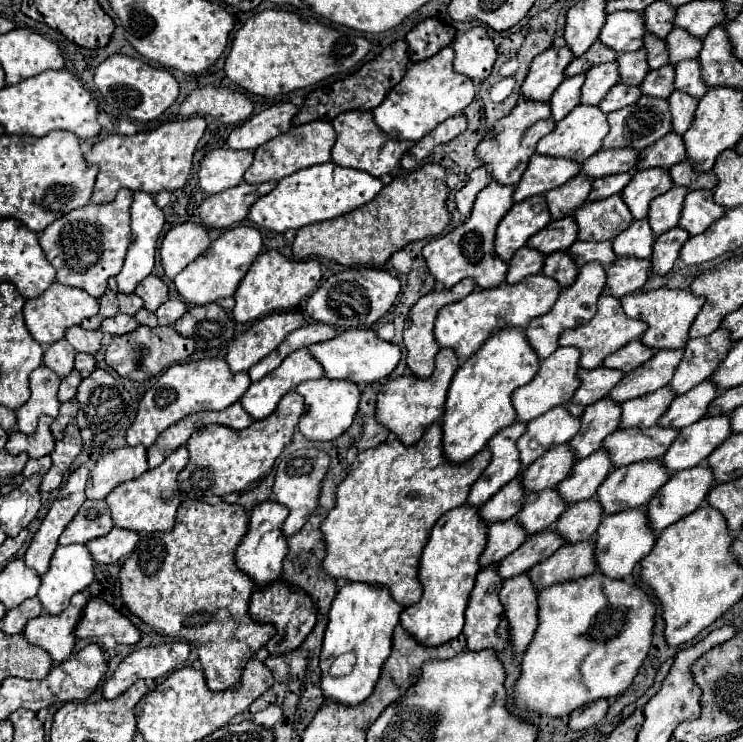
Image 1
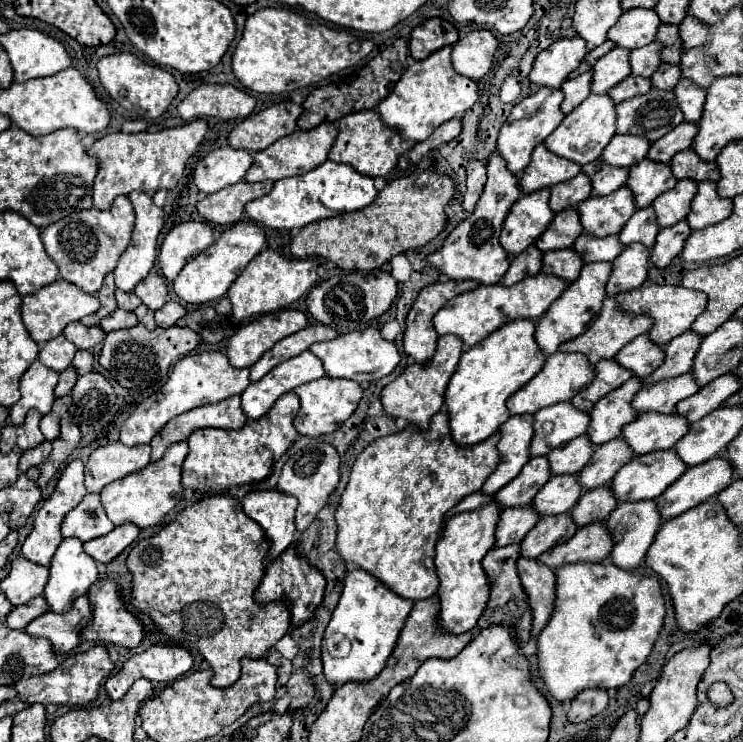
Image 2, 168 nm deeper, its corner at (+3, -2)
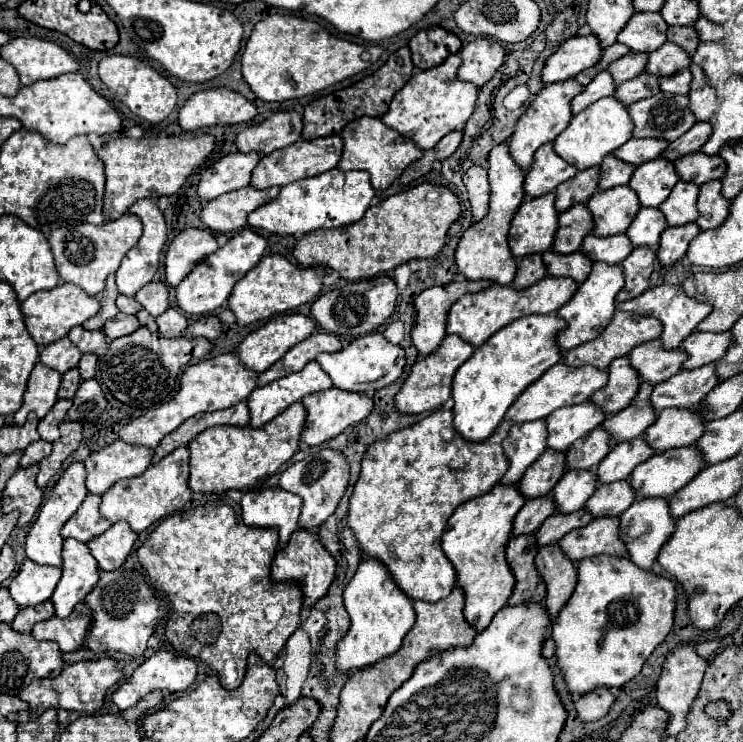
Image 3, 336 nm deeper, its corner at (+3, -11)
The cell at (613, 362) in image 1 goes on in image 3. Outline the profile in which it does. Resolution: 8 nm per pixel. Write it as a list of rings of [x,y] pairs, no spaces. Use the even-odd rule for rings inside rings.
[[[655,338],[647,344],[641,344],[629,354],[631,364],[637,368],[643,380],[651,382],[653,386],[659,382],[665,382],[667,378],[675,376],[679,368],[685,364],[687,354],[679,350],[665,350],[661,346],[661,340]]]

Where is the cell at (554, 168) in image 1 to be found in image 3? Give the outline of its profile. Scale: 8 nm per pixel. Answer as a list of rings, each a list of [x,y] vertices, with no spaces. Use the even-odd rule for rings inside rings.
[[[553,142],[543,144],[535,152],[535,160],[525,176],[525,194],[535,198],[543,196],[547,192],[553,192],[559,184],[567,182],[577,174],[577,168],[567,164],[555,150]]]

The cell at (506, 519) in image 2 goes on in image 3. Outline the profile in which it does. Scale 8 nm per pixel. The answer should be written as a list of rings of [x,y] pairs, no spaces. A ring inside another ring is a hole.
[[[551,496],[527,500],[521,512],[515,516],[513,536],[523,534],[523,532],[535,532],[551,514],[555,514],[555,502]]]

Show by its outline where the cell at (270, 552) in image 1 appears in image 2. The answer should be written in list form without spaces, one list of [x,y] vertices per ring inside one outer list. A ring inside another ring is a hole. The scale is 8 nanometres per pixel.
[[[253,491],[243,499],[243,511],[257,521],[269,543],[267,559],[277,559],[295,541],[295,499],[279,491]]]

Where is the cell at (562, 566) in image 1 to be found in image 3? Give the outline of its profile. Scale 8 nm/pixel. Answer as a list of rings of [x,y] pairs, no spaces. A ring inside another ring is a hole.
[[[605,516],[595,518],[591,524],[571,530],[563,536],[563,552],[573,560],[581,562],[583,558],[599,556],[599,554],[613,554],[613,556],[625,556],[627,548],[619,538],[619,518],[617,516]]]

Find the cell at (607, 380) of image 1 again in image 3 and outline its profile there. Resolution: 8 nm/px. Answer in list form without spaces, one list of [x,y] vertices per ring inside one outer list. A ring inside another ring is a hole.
[[[615,358],[609,366],[609,382],[597,390],[591,400],[603,408],[609,416],[625,410],[639,392],[639,372],[629,364],[627,358]]]

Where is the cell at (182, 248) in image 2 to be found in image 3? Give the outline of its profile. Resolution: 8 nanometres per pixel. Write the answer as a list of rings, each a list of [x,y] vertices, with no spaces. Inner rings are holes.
[[[187,228],[179,232],[165,254],[165,276],[171,286],[177,286],[193,266],[219,248],[211,230]]]

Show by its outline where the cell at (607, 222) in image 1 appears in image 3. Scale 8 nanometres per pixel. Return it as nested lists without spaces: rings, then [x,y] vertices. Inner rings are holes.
[[[629,186],[599,190],[595,196],[591,196],[587,206],[595,220],[595,236],[613,236],[627,232],[629,224],[641,210],[641,202]]]

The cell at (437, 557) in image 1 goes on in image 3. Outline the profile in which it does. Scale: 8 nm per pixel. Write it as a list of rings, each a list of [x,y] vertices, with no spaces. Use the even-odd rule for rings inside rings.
[[[495,484],[487,494],[461,504],[449,518],[449,528],[443,532],[443,550],[457,568],[459,586],[465,588],[465,618],[479,632],[489,626],[515,588],[515,576],[505,558],[505,548],[511,538],[513,518],[523,504],[525,496],[517,484]]]

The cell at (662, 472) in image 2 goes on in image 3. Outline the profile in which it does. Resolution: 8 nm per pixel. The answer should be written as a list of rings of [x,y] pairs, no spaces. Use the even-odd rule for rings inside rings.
[[[685,446],[685,448],[671,448],[667,452],[661,454],[653,454],[649,460],[645,460],[643,464],[639,464],[633,474],[631,474],[631,486],[637,492],[637,496],[645,496],[645,498],[669,498],[673,496],[677,490],[681,490],[685,484],[689,484],[689,480],[693,476],[699,474],[699,470],[705,468],[705,460],[699,452],[699,448],[695,446]]]

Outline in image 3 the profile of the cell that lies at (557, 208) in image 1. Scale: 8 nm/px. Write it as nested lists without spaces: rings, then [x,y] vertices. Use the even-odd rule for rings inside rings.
[[[599,166],[577,172],[571,180],[557,186],[557,210],[565,212],[575,204],[585,204],[595,192],[599,184]]]

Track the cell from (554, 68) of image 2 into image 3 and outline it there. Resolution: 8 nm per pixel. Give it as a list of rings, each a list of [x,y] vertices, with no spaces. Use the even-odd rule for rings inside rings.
[[[595,34],[575,36],[563,42],[543,68],[543,82],[563,82],[575,78],[579,72],[595,66],[601,60],[603,48]]]

